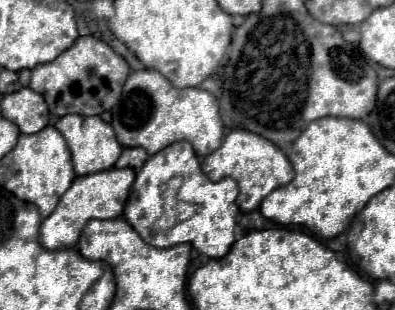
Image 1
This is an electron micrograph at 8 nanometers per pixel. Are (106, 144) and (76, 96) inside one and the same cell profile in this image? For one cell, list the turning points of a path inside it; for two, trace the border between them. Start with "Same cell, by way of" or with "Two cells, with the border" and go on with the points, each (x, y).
Two cells, with the border (60, 117), (67, 116), (68, 114), (79, 114), (80, 116), (87, 117), (100, 115)

